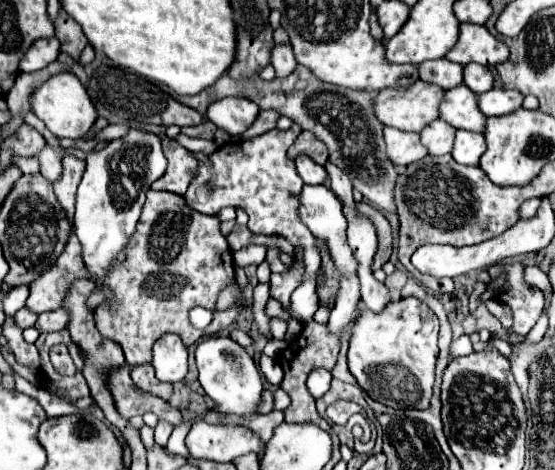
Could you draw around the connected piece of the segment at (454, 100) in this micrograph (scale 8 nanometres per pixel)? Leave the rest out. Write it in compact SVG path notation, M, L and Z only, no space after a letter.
M466 85L452 87L444 93L440 103L440 117L456 129L468 129L482 133L486 117L478 109L478 95L472 93Z

